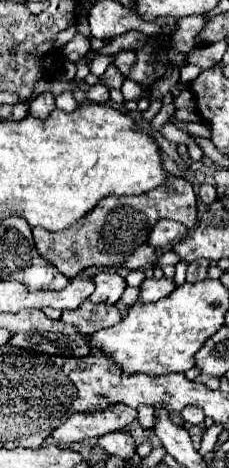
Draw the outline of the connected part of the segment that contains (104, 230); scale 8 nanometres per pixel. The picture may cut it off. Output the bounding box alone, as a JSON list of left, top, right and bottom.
[32,175,196,279]

